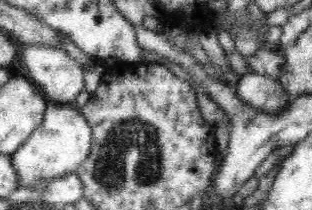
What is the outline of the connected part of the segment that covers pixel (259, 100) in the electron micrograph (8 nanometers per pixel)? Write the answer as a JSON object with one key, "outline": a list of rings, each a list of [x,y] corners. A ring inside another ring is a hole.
{"outline":[[[256,72],[242,74],[234,90],[242,101],[268,114],[278,113],[292,100],[277,80]]]}

